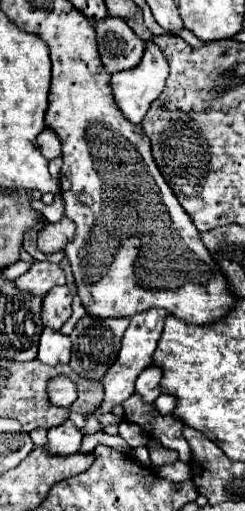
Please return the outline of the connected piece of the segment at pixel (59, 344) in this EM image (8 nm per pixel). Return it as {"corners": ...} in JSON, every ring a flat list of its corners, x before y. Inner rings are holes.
{"corners":[[43,329,41,343,39,343,39,355,37,359,45,365,67,365,71,357,71,341,67,335,61,335,53,329]]}

